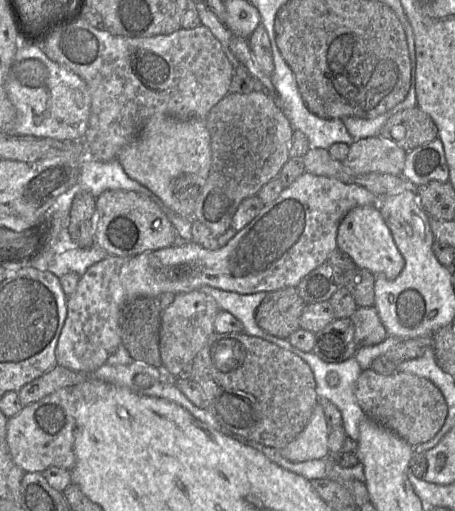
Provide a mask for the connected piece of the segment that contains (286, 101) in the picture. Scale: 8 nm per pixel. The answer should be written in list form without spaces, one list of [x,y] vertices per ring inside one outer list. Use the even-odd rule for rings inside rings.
[[[276,42],[271,45],[271,53],[273,57],[274,70],[270,75],[270,80],[275,89],[274,100],[277,106],[282,110],[290,121],[294,130],[299,130],[306,135],[309,141],[310,149],[322,148],[328,150],[335,143],[344,143],[351,145],[355,142],[349,134],[342,120],[340,119],[322,119],[312,114],[305,106],[301,94],[299,92],[297,82],[292,70],[284,61],[276,46]]]

